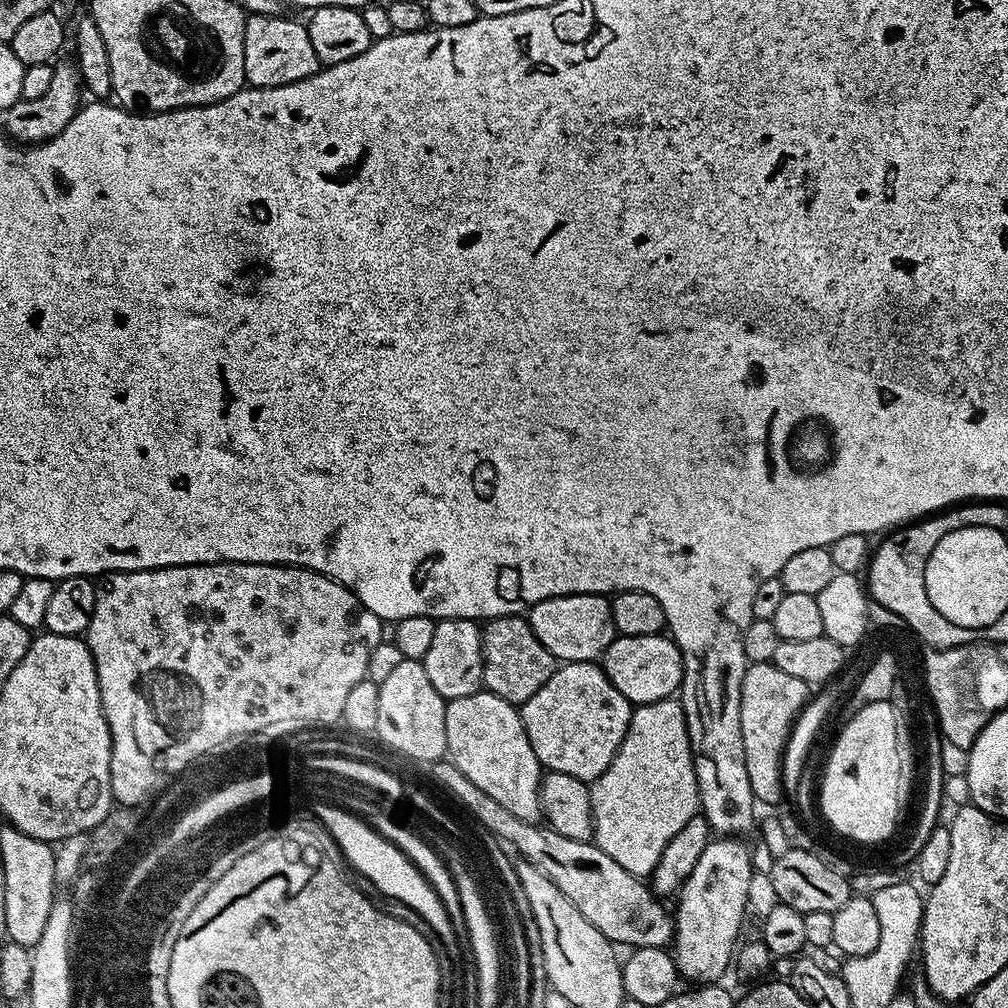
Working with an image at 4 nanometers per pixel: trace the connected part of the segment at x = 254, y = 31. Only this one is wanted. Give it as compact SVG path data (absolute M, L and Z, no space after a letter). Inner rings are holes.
M249 15L244 22L244 79L253 88L273 88L286 86L290 82L298 82L302 78L310 78L319 72L322 65L318 54L314 54L314 46L310 42L310 34L303 23L287 20L287 15L254 16Z

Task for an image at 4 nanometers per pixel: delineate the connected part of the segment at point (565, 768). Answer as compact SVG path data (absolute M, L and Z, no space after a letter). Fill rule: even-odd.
M578 660L561 663L538 694L519 705L518 711L541 769L591 782L605 772L622 746L634 706L614 690L614 682L606 678L599 663Z

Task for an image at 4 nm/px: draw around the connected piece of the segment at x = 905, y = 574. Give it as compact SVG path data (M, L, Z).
M980 502L952 506L931 518L921 519L913 527L917 527L912 532L916 541L909 548L907 538L900 533L903 531L892 530L883 537L885 540L877 548L875 545L874 551L871 553L870 563L866 568L866 573L868 572L866 591L869 597L873 601L881 603L886 610L890 610L897 616L905 629L908 627L910 631L916 632L917 638L922 643L929 644L927 646L929 649L957 648L963 644L977 643L977 640L972 636L972 628L954 626L954 622L942 618L942 614L938 614L938 610L934 610L934 606L926 594L924 561L928 559L934 546L938 546L938 542L942 538L946 538L946 534L961 528L962 522L974 522L978 518L982 518L982 503Z

